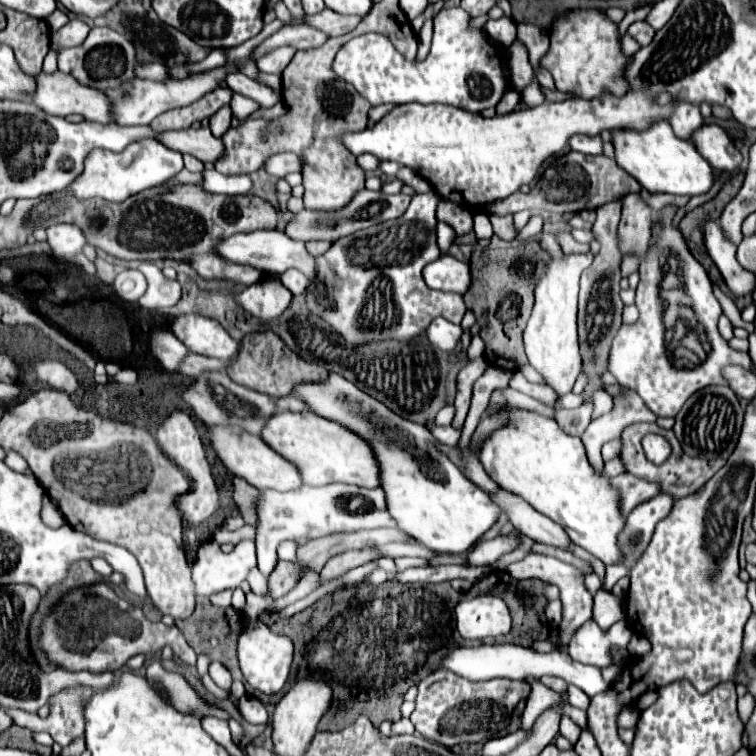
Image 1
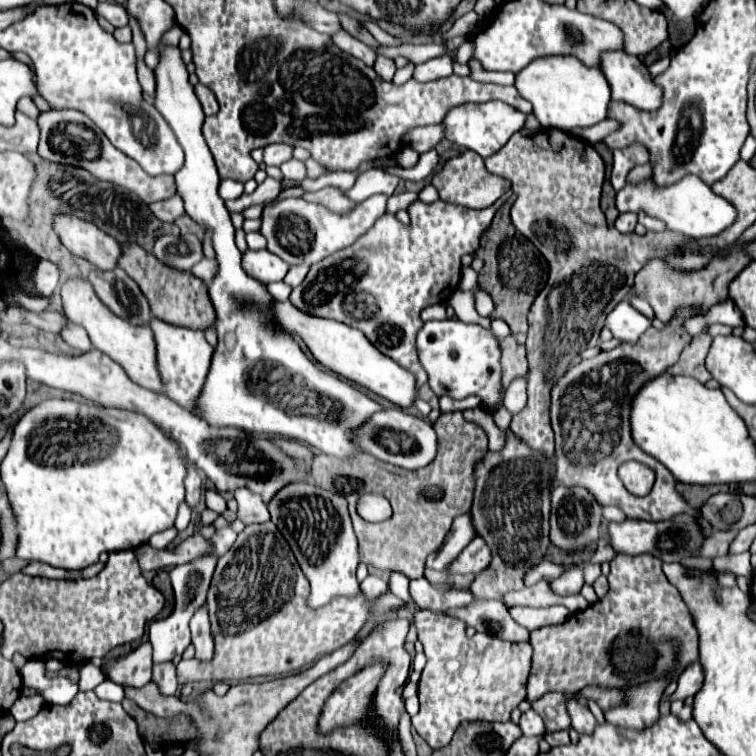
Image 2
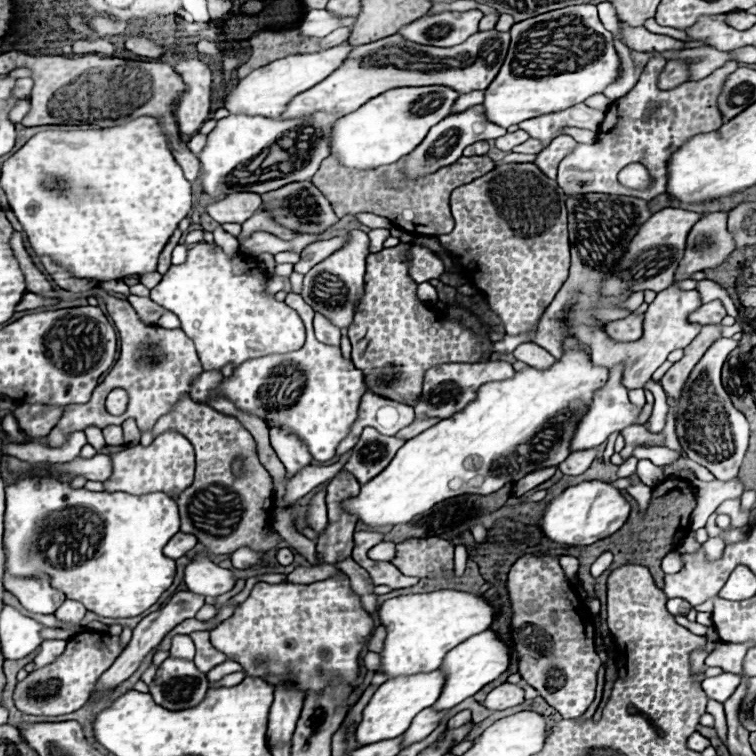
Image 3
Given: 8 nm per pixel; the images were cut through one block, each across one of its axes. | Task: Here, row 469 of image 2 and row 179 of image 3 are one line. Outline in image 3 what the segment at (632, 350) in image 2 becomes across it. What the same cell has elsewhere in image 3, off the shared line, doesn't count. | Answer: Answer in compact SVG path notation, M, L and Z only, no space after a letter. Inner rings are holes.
M658 52L650 54L650 62L646 64L638 84L622 98L618 98L606 112L604 122L600 124L596 144L578 144L558 166L558 186L566 194L618 194L618 196L636 196L644 200L652 200L658 194L666 192L668 182L668 158L674 154L682 142L692 138L694 134L704 134L718 130L724 124L724 118L718 108L718 96L726 82L726 78L738 68L738 62L728 62L722 70L716 70L704 80L684 82L672 90L658 90L658 76L666 66L666 58L658 58ZM656 104L656 112L648 122L642 120L646 108ZM640 162L646 166L652 184L646 190L626 188L618 182L618 172L628 166Z

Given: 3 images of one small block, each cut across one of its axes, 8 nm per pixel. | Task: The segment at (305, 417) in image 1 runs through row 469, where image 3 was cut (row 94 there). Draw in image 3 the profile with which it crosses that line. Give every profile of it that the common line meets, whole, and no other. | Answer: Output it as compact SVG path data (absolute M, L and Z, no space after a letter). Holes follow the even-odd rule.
M478 32L470 36L466 42L452 48L436 48L422 46L414 42L406 42L400 34L382 38L378 42L370 42L364 46L356 46L346 62L334 74L312 86L310 90L294 96L280 118L304 118L316 112L326 114L350 114L358 110L370 98L400 86L448 86L458 94L466 94L472 90L486 90L490 82L496 78L506 52L508 52L510 34L508 32Z

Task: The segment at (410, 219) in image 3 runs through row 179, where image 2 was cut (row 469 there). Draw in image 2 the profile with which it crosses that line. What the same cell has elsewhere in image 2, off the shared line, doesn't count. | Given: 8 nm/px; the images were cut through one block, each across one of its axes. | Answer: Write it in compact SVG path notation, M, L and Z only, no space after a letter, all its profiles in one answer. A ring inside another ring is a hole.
M450 412L450 414L440 414L440 418L434 422L434 430L438 434L438 456L434 458L432 464L428 464L426 468L420 470L404 470L380 460L374 460L374 456L370 454L358 454L352 460L338 460L326 454L316 454L314 462L312 462L312 484L328 490L328 492L338 492L342 494L348 504L350 504L350 518L354 524L354 532L358 538L358 554L360 554L360 562L374 566L378 570L388 570L388 572L400 572L406 578L422 578L424 576L424 562L430 554L434 554L440 546L442 540L446 538L446 534L452 528L452 520L458 514L464 514L472 508L472 498L474 498L474 472L478 462L486 456L488 452L488 436L484 432L484 428L480 424L474 422L466 422L462 418L462 412ZM362 492L378 492L384 494L394 510L394 516L386 522L380 524L370 524L366 520L362 520L356 514L356 500Z

